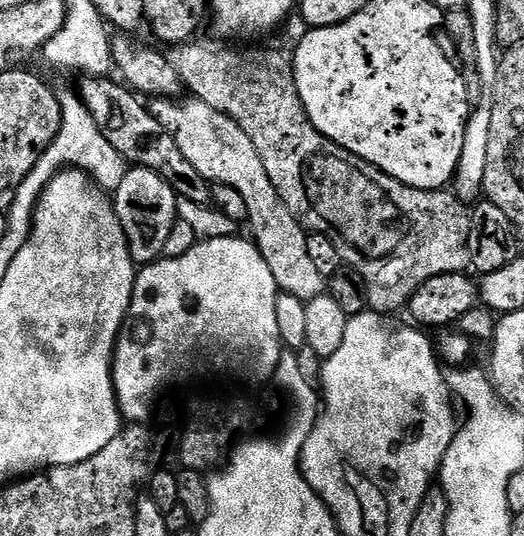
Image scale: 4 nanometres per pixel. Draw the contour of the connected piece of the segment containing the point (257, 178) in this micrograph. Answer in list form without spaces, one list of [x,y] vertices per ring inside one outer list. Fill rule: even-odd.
[[[172,98],[153,99],[150,107],[154,118],[158,118],[158,122],[162,122],[166,130],[170,130],[170,138],[178,142],[178,150],[182,150],[183,156],[194,165],[194,170],[198,170],[198,174],[202,174],[202,178],[206,178],[212,184],[234,186],[234,190],[242,194],[248,211],[246,224],[247,227],[252,227],[251,239],[262,254],[262,258],[266,258],[266,266],[270,266],[270,274],[274,274],[277,289],[283,294],[294,294],[294,298],[305,302],[325,295],[326,282],[322,274],[318,274],[318,269],[315,268],[314,261],[310,259],[310,254],[306,250],[309,233],[300,225],[296,215],[288,209],[286,202],[282,202],[278,190],[274,190],[274,182],[270,182],[270,174],[266,174],[266,166],[262,166],[262,158],[258,158],[258,150],[254,150],[254,142],[246,138],[246,130],[242,130],[238,122],[214,110],[214,106],[206,106],[206,102],[201,100],[188,98],[185,104],[176,103],[180,102]]]

